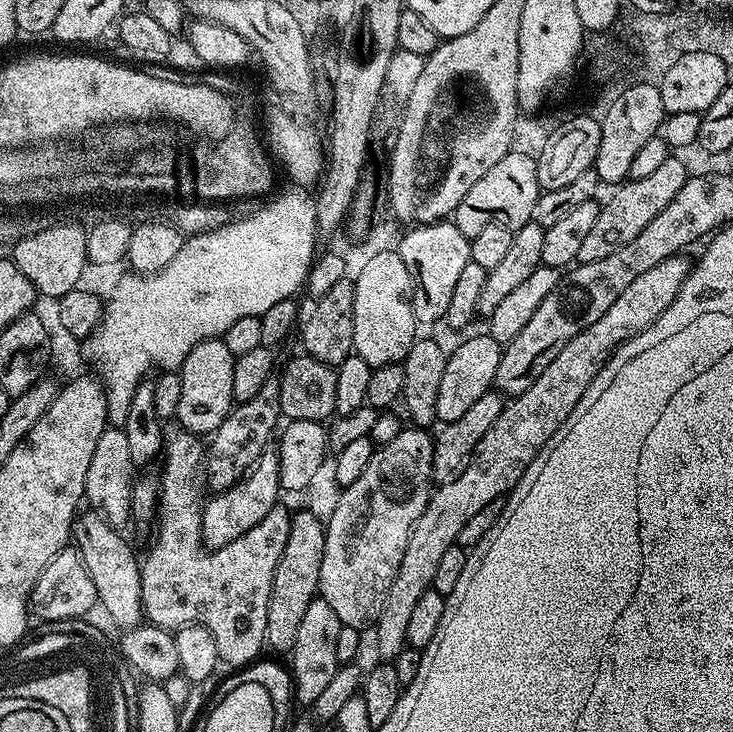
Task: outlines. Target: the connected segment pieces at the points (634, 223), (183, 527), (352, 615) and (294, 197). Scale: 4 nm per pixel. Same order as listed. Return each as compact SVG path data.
M669 154L666 162L657 166L647 178L625 180L613 191L616 193L608 201L600 204L598 219L594 221L590 235L583 240L582 247L578 249L576 259L579 263L602 262L602 258L610 258L614 250L633 240L655 216L666 210L666 205L673 200L674 194L678 194L678 190L682 190L690 175L690 169L676 156L679 155Z
M175 422L164 424L164 450L162 453L162 461L164 460L164 468L162 467L162 475L160 477L160 511L158 519L155 521L156 537L152 540L152 545L148 548L148 553L143 553L140 560L140 577L142 578L142 606L144 607L144 615L147 623L157 624L159 628L171 629L173 625L183 626L185 624L201 624L206 626L206 630L210 630L210 634L214 634L214 642L218 646L218 654L221 661L229 669L239 670L255 661L256 656L260 651L265 651L266 648L266 610L270 606L270 586L274 582L274 570L278 566L278 558L282 558L282 549L286 546L286 538L290 538L290 522L292 517L289 509L284 509L282 506L275 506L266 514L262 522L258 522L253 529L247 530L246 534L242 534L240 538L235 538L229 545L222 546L220 549L212 551L205 550L205 545L201 540L201 511L202 499L200 500L200 484L196 481L196 464L198 466L205 463L205 441L201 439L195 432L187 432L185 428L180 427Z
M404 426L394 442L386 442L373 451L370 463L366 470L362 470L362 475L339 493L341 496L332 508L332 517L327 517L326 520L318 596L329 603L334 614L338 614L343 627L364 630L367 629L367 624L368 627L375 625L376 619L382 614L390 582L394 582L394 574L398 574L398 566L402 566L406 542L410 542L412 528L428 505L430 489L434 484L433 462L433 433L415 426Z
M292 190L296 192L284 192L281 196L273 195L272 201L265 203L257 213L250 214L240 221L230 221L218 229L210 229L208 232L200 232L196 235L189 235L185 239L182 250L174 254L174 262L170 262L161 272L150 272L147 274L127 274L116 284L116 289L112 292L112 297L108 300L108 305L103 305L100 325L92 331L92 335L83 341L83 355L87 363L93 364L95 375L101 384L104 385L106 394L106 406L108 407L108 423L112 426L122 426L126 422L126 414L130 410L130 398L134 398L134 390L140 384L141 380L149 375L151 368L155 370L179 370L186 362L186 354L198 346L198 342L203 340L214 340L223 337L226 330L230 330L233 322L238 322L238 318L250 318L251 316L260 316L270 306L275 306L277 302L291 300L297 294L296 291L305 287L308 271L312 268L314 257L317 255L316 240L318 233L316 230L316 201L311 195L307 196L307 191Z

